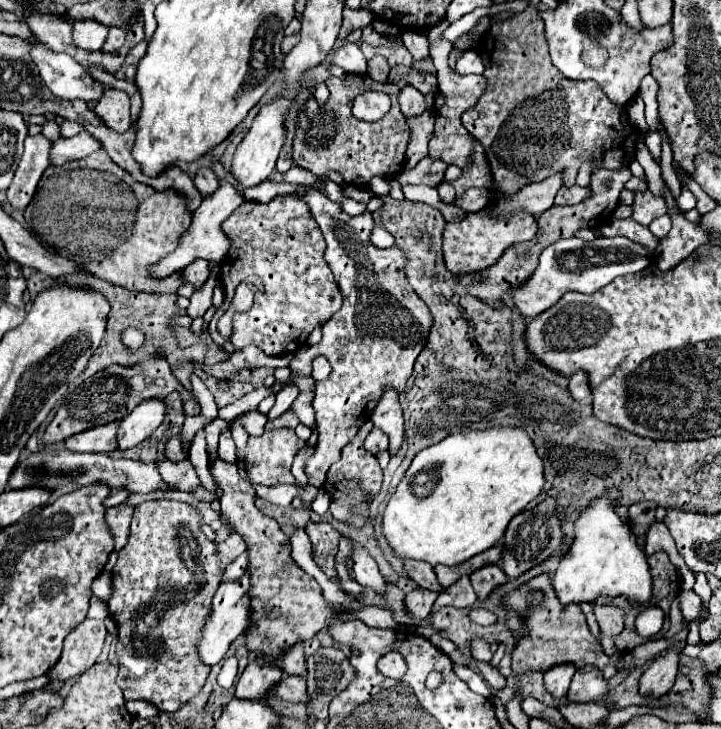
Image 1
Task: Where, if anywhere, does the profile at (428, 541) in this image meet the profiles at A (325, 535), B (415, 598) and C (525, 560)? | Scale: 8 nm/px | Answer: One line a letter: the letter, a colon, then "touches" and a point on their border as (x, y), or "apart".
A: apart
B: apart
C: touches (508, 525)

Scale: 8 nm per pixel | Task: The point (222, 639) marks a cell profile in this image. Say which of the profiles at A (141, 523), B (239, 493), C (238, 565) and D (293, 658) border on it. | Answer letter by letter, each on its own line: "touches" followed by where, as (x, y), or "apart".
A: touches (204, 627)
B: touches (251, 599)
C: touches (233, 579)
D: apart

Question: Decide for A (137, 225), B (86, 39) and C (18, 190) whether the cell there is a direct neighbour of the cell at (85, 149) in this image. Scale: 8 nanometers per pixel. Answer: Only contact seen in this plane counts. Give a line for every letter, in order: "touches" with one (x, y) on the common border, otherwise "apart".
A: touches (76, 159)
B: apart
C: touches (49, 153)

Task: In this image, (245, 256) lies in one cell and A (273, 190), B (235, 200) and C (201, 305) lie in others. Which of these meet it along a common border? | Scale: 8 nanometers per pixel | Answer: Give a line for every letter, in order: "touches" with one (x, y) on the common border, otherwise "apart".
A: touches (271, 199)
B: touches (225, 233)
C: touches (219, 272)

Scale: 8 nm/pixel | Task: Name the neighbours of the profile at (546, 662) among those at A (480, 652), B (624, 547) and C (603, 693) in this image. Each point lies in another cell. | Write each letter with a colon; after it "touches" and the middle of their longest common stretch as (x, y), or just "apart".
A: apart
B: touches (557, 595)
C: touches (597, 668)

